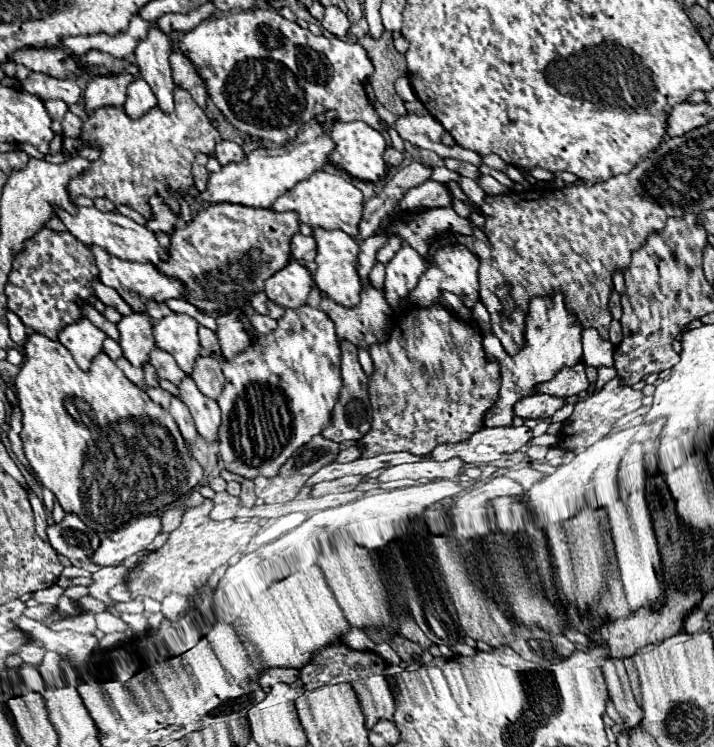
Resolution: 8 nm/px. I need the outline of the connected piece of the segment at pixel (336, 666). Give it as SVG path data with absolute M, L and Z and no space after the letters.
M336 641L316 653L310 663L306 663L302 669L298 669L298 679L302 681L302 687L324 687L324 685L334 685L334 683L350 683L352 689L356 691L360 711L364 715L364 725L366 729L372 729L380 719L392 721L394 715L394 693L392 687L382 673L388 667L386 659L382 659L374 651L354 651L348 645Z

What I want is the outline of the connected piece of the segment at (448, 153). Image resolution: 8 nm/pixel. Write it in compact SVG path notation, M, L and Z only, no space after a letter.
M402 115L396 119L394 125L390 125L390 129L394 129L404 141L410 141L416 147L422 149L430 149L436 151L440 157L450 157L450 159L460 159L460 161L468 161L472 165L480 165L482 159L478 153L454 143L454 145L444 145L442 143L442 125L432 117L432 115Z

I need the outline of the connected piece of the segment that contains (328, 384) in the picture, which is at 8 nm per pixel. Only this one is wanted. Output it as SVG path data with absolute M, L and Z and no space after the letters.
M302 305L298 309L286 309L282 319L278 321L278 329L270 335L260 335L256 345L248 347L244 353L236 355L232 361L222 363L222 371L226 377L224 391L218 399L222 409L222 425L220 425L220 459L226 469L254 479L256 475L274 477L276 469L304 443L308 443L314 435L322 433L330 425L330 413L338 401L342 389L340 377L340 343L334 331L332 319L310 305Z

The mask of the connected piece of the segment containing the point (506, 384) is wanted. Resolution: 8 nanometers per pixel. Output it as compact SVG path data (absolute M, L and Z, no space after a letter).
M554 291L546 297L534 297L530 301L528 317L526 317L526 345L510 357L500 339L494 333L484 335L484 351L488 357L496 357L500 361L500 373L502 373L502 387L500 387L500 399L496 405L486 413L484 425L486 427L510 427L514 413L512 407L518 399L532 395L532 389L540 381L548 381L548 377L554 377L562 367L572 367L582 361L582 325L576 319L576 315L566 307L566 299L560 291Z

